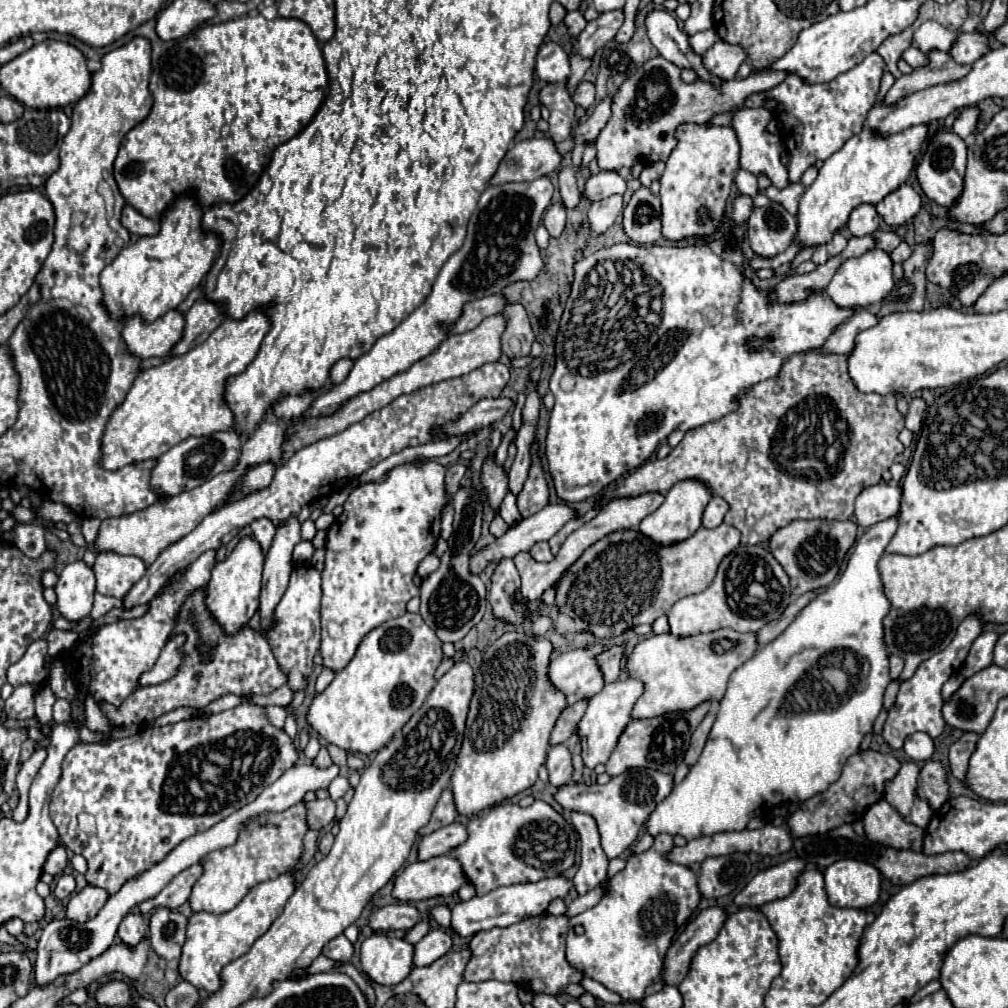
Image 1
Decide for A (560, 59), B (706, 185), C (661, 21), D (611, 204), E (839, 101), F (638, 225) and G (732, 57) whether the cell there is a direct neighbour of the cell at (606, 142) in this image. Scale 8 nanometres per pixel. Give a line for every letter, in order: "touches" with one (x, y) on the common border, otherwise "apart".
A: apart
B: touches (675, 137)
C: touches (669, 60)
D: apart
E: touches (764, 91)
F: apart
G: touches (729, 79)

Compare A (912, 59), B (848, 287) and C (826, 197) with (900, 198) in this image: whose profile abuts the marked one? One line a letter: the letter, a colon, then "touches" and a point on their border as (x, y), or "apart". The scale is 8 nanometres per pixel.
A: apart
B: apart
C: touches (890, 192)

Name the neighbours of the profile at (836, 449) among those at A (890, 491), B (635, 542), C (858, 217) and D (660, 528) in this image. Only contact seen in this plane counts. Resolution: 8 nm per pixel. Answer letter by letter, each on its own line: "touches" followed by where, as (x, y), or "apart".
A: touches (858, 494)
B: touches (736, 529)
C: apart
D: touches (693, 478)

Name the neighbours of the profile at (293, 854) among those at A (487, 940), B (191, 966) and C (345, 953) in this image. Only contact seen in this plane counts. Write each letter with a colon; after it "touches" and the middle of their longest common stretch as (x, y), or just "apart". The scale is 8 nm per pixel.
A: apart
B: touches (242, 898)
C: apart

